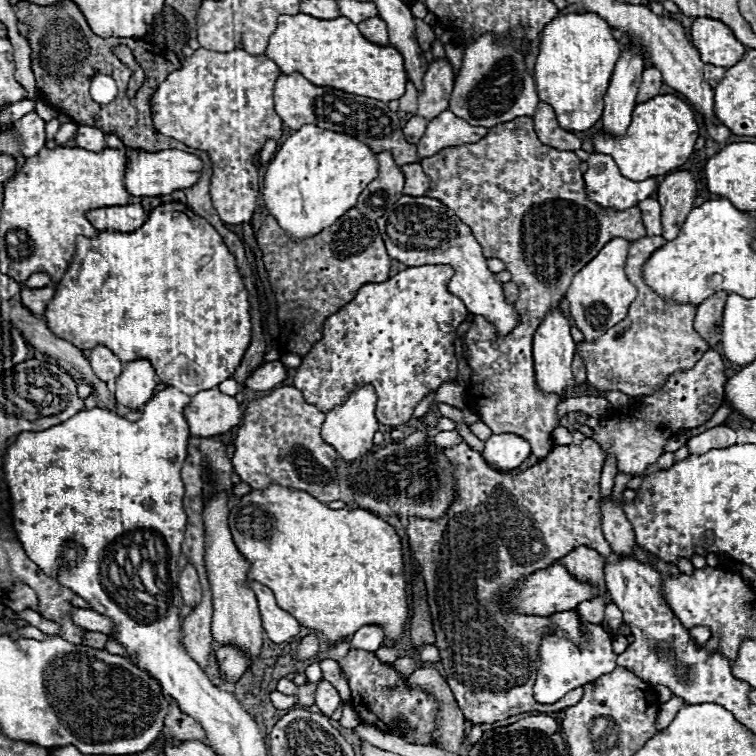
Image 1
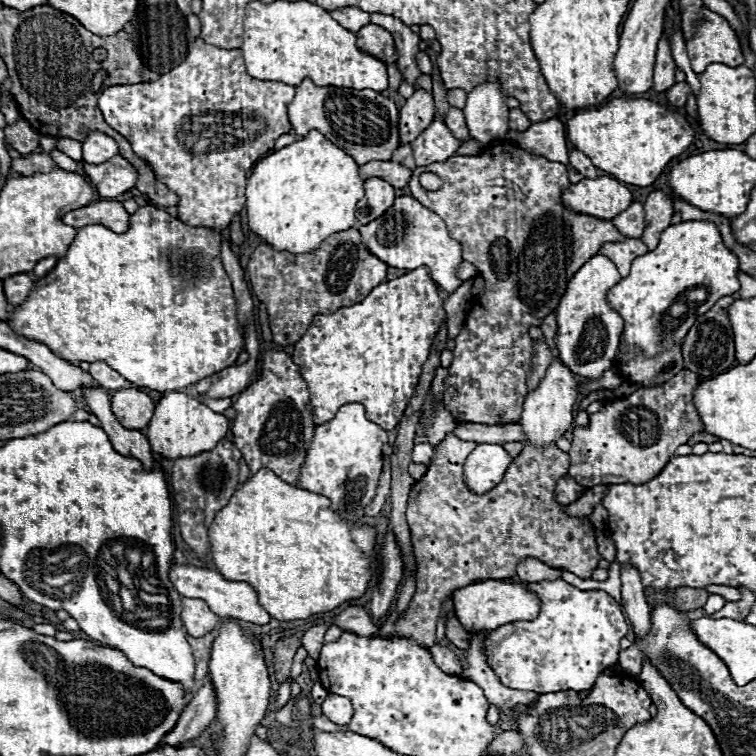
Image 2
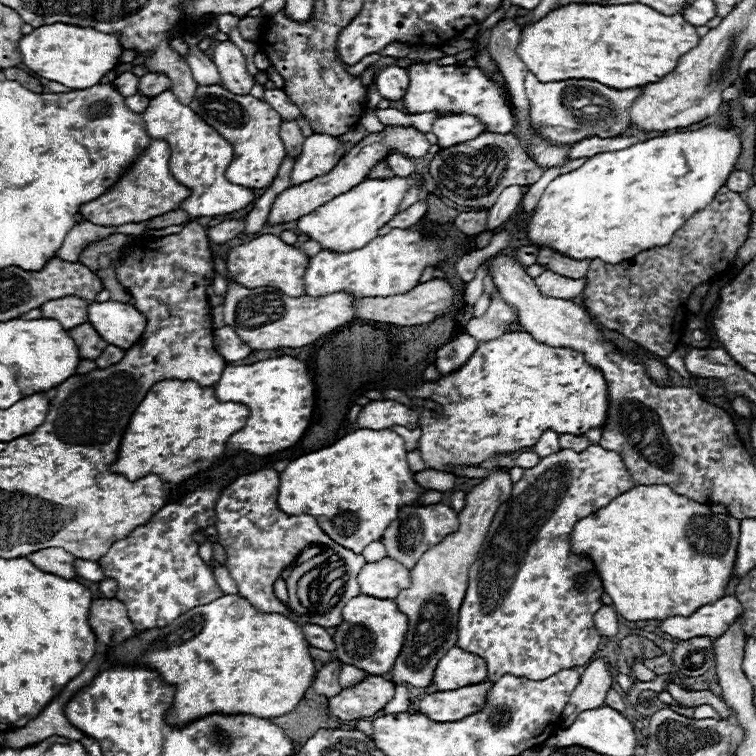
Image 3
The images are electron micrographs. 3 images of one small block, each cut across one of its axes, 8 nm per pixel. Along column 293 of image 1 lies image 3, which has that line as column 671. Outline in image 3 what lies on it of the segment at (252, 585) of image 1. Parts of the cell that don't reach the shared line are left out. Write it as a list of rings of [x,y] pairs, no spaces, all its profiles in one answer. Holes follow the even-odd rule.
[[[728,594],[728,596],[722,596],[718,598],[716,602],[710,602],[710,604],[704,604],[700,606],[692,616],[668,616],[660,622],[660,632],[662,634],[668,634],[672,638],[678,638],[678,640],[688,640],[688,638],[694,638],[694,636],[710,636],[710,638],[718,638],[720,634],[724,634],[728,630],[728,626],[734,622],[734,618],[742,614],[742,604],[738,602],[736,596]]]

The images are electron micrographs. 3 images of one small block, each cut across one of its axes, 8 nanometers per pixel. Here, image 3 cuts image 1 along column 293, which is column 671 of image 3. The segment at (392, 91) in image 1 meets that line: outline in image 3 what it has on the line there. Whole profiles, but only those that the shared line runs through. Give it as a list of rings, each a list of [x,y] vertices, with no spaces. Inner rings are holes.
[[[572,2],[550,10],[542,20],[534,24],[524,24],[520,32],[520,42],[516,46],[516,56],[540,82],[586,78],[586,80],[598,80],[616,90],[624,90],[644,86],[648,82],[658,82],[662,76],[674,72],[678,58],[688,50],[692,50],[698,44],[698,40],[700,36],[696,34],[696,28],[688,24],[680,14],[664,16],[640,2],[616,4],[616,6]]]

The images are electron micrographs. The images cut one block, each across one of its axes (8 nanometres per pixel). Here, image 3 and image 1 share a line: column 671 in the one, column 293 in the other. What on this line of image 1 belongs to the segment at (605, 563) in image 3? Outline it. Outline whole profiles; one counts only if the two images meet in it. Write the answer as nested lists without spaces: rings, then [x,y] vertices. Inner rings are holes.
[[[272,482],[264,490],[250,490],[244,494],[230,510],[228,524],[238,552],[250,562],[248,578],[268,586],[274,592],[278,606],[290,612],[302,626],[320,632],[330,644],[336,644],[366,624],[380,624],[386,642],[400,642],[408,618],[408,576],[404,572],[400,538],[382,518],[360,508],[332,510],[308,492]]]

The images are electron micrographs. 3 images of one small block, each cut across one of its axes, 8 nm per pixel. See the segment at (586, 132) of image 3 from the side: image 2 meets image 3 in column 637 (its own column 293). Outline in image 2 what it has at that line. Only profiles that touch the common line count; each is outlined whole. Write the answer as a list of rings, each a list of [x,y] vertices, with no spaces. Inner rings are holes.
[[[196,38],[180,66],[154,82],[110,86],[100,94],[98,106],[104,120],[118,130],[132,144],[132,150],[152,168],[156,180],[178,194],[178,218],[196,228],[222,230],[228,228],[232,216],[246,206],[246,174],[272,150],[282,134],[292,130],[288,106],[294,100],[294,94],[296,90],[282,82],[258,82],[256,78],[250,78],[238,48],[226,50]]]

